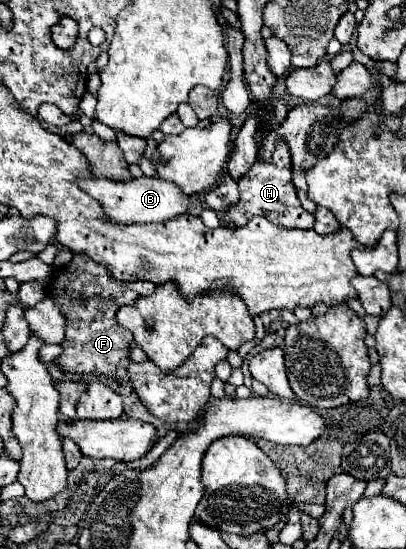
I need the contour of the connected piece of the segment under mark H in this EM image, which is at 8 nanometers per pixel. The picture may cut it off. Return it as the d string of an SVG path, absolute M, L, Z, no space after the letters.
M277 139L271 163L259 163L257 167L251 167L251 171L247 171L247 175L243 175L237 183L241 191L237 205L229 207L227 211L219 211L219 217L223 219L225 225L239 227L245 225L251 217L261 215L285 229L313 229L315 217L301 207L297 191L291 183L291 151L287 143L283 143L283 139Z

